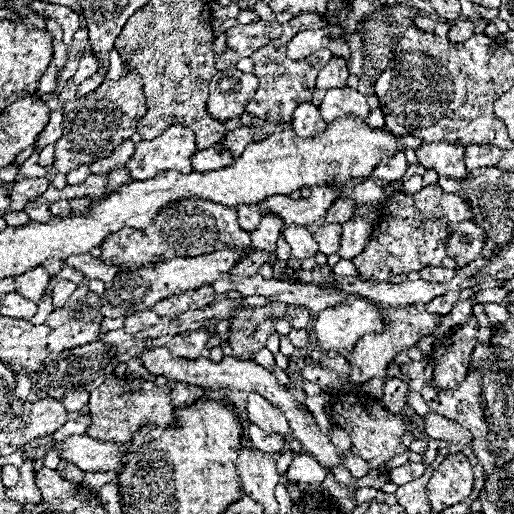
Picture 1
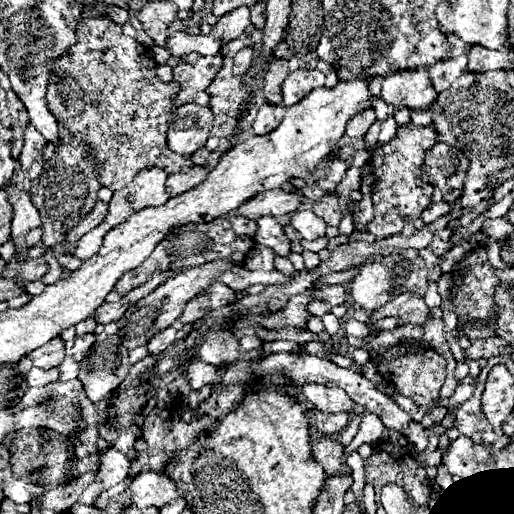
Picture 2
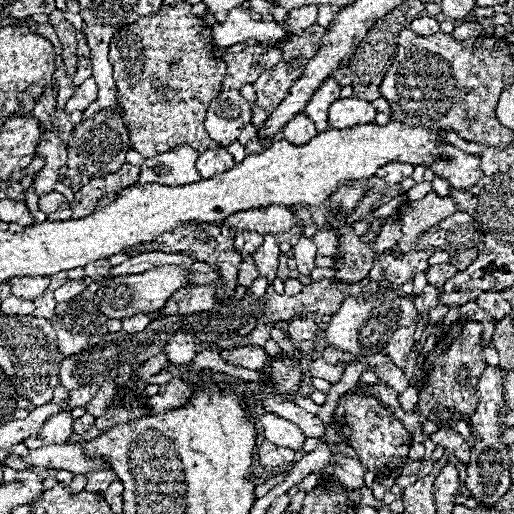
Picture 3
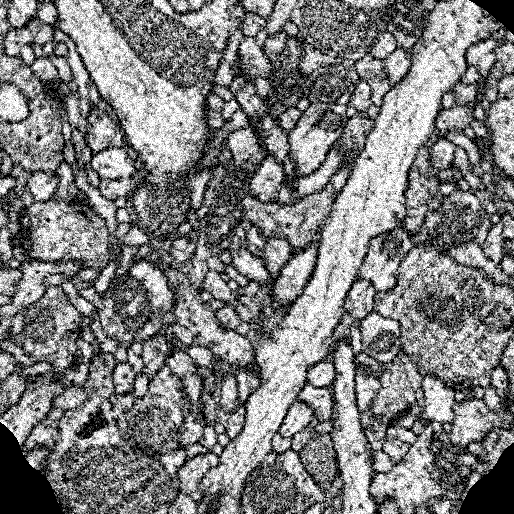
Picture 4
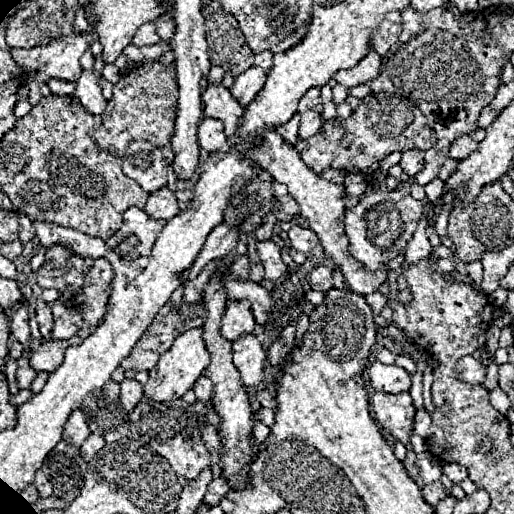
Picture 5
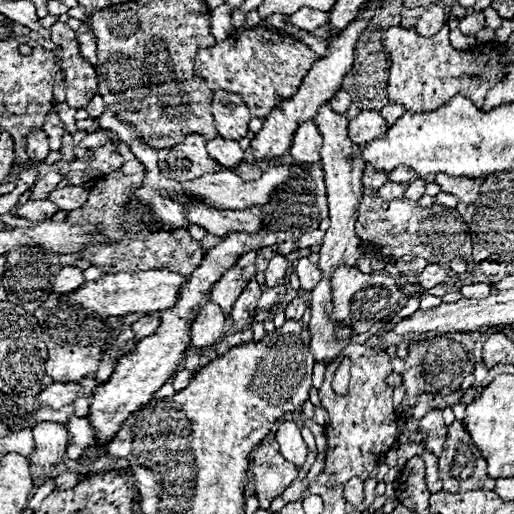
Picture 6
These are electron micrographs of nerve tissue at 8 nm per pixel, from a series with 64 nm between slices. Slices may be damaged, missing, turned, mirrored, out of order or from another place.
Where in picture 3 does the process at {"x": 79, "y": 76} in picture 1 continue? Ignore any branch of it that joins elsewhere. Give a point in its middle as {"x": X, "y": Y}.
{"x": 88, "y": 92}

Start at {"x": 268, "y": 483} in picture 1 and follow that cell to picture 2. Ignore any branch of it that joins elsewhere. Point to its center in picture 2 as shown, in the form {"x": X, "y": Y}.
{"x": 328, "y": 453}

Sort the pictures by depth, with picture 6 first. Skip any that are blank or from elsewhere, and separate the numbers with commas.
6, 5, 4, 3, 2, 1

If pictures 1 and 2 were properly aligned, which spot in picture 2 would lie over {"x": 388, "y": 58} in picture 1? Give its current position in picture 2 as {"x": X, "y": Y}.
{"x": 319, "y": 24}

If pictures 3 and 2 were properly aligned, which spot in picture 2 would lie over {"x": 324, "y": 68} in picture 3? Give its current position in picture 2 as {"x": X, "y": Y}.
{"x": 269, "y": 58}

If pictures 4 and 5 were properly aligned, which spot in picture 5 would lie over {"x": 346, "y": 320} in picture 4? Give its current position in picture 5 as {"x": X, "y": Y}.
{"x": 178, "y": 187}

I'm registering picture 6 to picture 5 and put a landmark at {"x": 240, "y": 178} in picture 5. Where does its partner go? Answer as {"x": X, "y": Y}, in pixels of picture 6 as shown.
{"x": 305, "y": 188}

